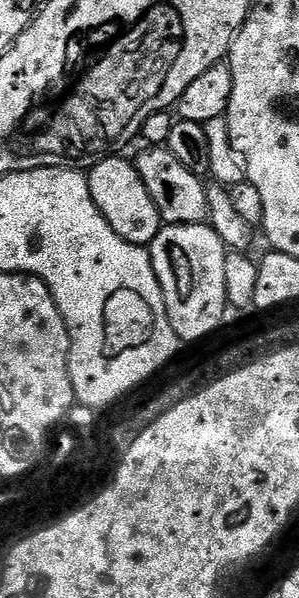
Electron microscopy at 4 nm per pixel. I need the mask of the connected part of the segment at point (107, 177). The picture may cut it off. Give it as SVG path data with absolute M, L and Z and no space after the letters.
M122 154L110 156L89 169L92 202L96 202L108 226L112 226L112 230L116 230L116 234L120 234L124 242L149 246L159 230L164 227L162 216L158 212L156 202L152 202L152 194L148 194L148 186L144 186L140 178L137 163L130 161L129 164L124 157Z

